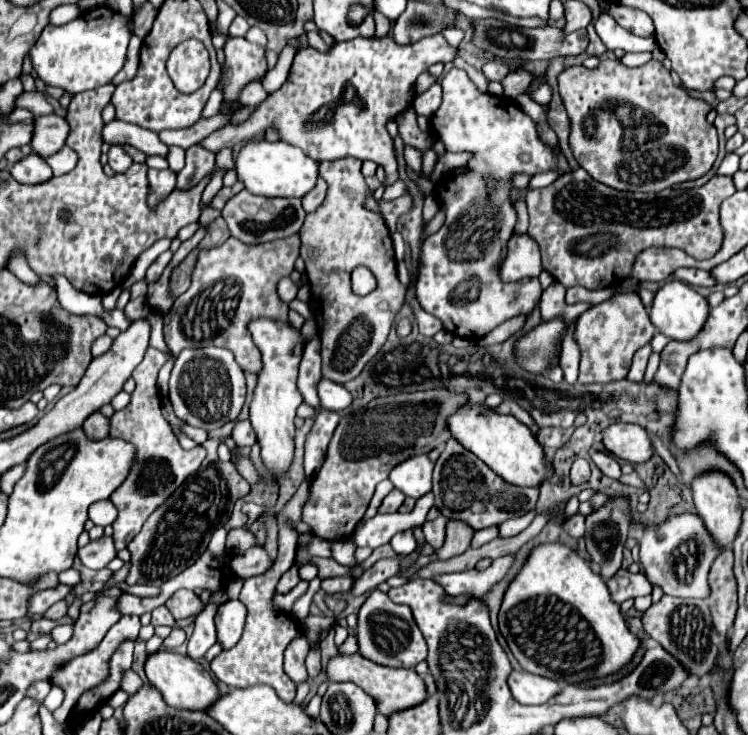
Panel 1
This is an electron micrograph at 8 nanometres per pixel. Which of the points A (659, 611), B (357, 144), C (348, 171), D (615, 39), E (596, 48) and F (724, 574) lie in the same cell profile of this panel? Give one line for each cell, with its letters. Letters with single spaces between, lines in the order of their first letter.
A F
B
C
D
E

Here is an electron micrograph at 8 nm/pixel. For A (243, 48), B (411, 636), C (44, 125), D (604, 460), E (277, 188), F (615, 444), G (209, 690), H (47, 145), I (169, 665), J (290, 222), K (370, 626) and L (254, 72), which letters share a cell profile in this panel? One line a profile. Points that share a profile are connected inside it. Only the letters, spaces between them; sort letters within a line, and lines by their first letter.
A L
B K
C H
D
E
F
G I
J

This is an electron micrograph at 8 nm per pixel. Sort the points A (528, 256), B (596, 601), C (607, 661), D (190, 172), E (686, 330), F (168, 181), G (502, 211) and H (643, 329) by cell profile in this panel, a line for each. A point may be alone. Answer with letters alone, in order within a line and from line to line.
A
B C
D
E
F
G
H

